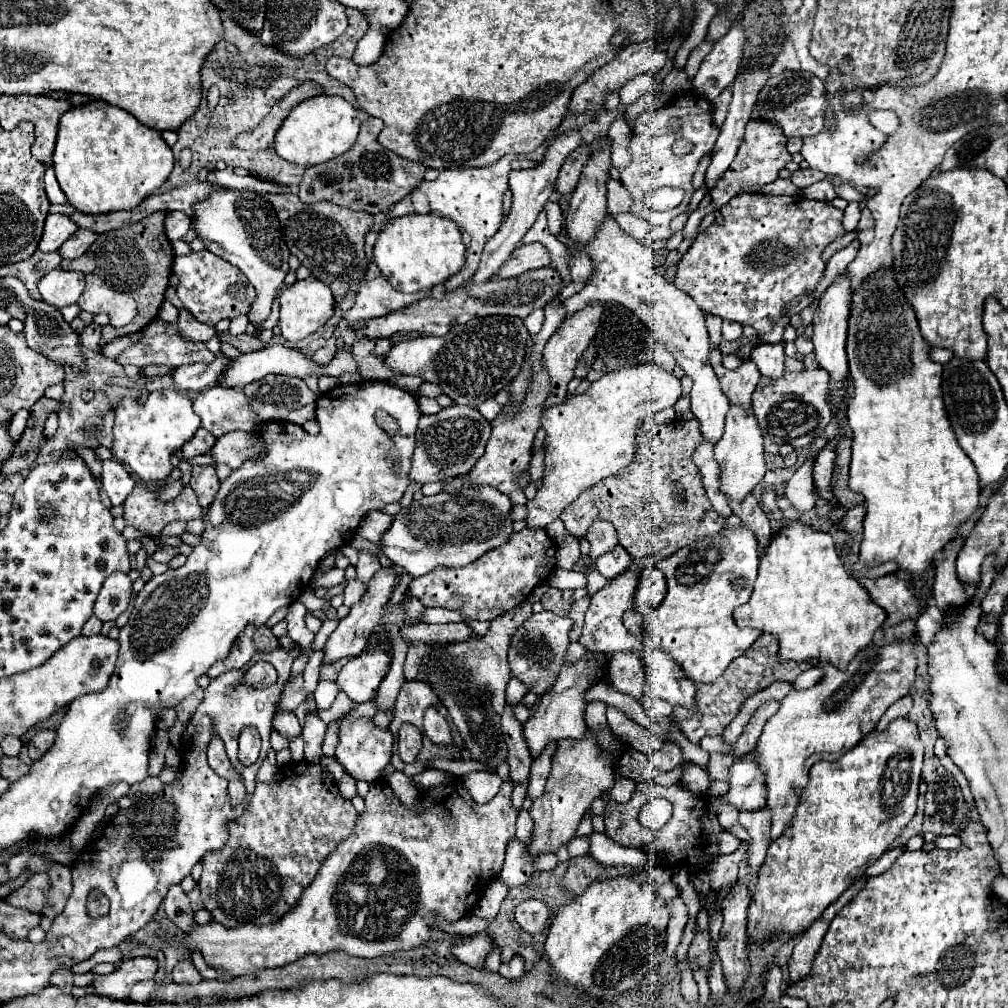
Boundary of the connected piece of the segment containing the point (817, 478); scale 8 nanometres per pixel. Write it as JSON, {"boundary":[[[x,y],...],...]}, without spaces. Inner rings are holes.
{"boundary":[[[832,440],[828,446],[824,446],[814,462],[814,484],[818,486],[818,490],[822,490],[822,498],[828,498],[830,502],[834,502],[832,494],[830,494],[830,474],[832,474],[832,464],[834,464],[834,444],[836,440]]]}

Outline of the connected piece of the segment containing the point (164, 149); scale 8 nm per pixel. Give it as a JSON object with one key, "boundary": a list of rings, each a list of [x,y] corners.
{"boundary":[[[102,100],[76,106],[60,118],[52,160],[62,192],[82,214],[134,210],[166,182],[174,168],[172,150],[160,132],[146,128],[126,110]]]}

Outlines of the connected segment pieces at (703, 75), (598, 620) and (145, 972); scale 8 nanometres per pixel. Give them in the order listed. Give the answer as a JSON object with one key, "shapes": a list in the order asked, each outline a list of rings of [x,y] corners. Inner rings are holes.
{"shapes":[[[[728,30],[726,36],[722,36],[712,52],[702,60],[696,76],[692,78],[692,86],[698,94],[706,96],[708,100],[714,100],[728,84],[732,84],[732,80],[736,78],[738,70],[740,70],[740,56],[742,56],[742,30]]],[[[630,566],[630,570],[626,574],[622,574],[622,578],[616,578],[614,582],[608,582],[602,590],[598,590],[592,600],[590,600],[590,608],[586,610],[586,620],[584,620],[584,628],[582,628],[582,636],[580,636],[580,644],[584,646],[584,650],[588,654],[602,654],[606,660],[612,658],[616,652],[630,652],[636,654],[638,660],[642,662],[642,668],[646,670],[646,662],[644,662],[644,642],[642,638],[630,634],[624,624],[622,624],[622,614],[626,610],[630,610],[634,606],[634,584],[638,580],[638,572],[636,566]]],[[[150,956],[142,958],[126,958],[120,968],[110,974],[94,974],[92,990],[96,994],[104,994],[114,1000],[126,1000],[130,996],[130,988],[140,980],[154,978],[158,970],[158,962]]]]}

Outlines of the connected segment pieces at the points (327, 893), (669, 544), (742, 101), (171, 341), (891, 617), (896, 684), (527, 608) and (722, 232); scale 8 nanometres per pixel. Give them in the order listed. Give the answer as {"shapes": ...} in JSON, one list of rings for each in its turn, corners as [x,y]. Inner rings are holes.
{"shapes":[[[[456,780],[452,782],[450,786],[438,786],[434,790],[428,790],[428,792],[422,792],[422,808],[424,810],[410,810],[406,806],[400,804],[400,800],[394,796],[394,792],[384,784],[384,782],[374,782],[370,786],[370,792],[366,794],[366,810],[362,816],[358,816],[356,820],[356,826],[354,826],[354,832],[350,834],[350,838],[346,838],[328,858],[326,862],[322,864],[322,868],[318,870],[314,882],[302,892],[300,900],[296,902],[294,910],[286,912],[286,916],[278,918],[276,922],[272,924],[266,924],[266,926],[254,926],[254,924],[246,924],[246,926],[236,926],[236,928],[224,928],[222,924],[218,922],[210,922],[206,926],[198,926],[198,930],[192,930],[190,934],[184,934],[184,940],[182,944],[188,948],[188,950],[198,950],[204,954],[206,958],[206,964],[216,968],[216,970],[228,970],[232,976],[246,976],[246,974],[256,974],[264,968],[276,968],[276,966],[284,966],[284,964],[290,964],[298,958],[302,958],[304,954],[324,954],[324,952],[332,952],[332,950],[342,950],[346,954],[352,954],[352,956],[360,956],[360,958],[378,958],[378,956],[386,956],[386,954],[392,954],[392,952],[398,952],[398,950],[412,950],[416,946],[422,946],[430,940],[446,940],[446,938],[452,938],[452,934],[448,932],[442,932],[438,930],[434,924],[438,922],[456,922],[456,920],[462,920],[464,916],[468,916],[476,904],[480,902],[484,890],[488,888],[488,884],[500,874],[502,870],[502,864],[504,864],[504,852],[506,852],[506,842],[510,838],[514,838],[514,824],[516,824],[516,814],[518,810],[512,810],[510,806],[510,794],[512,794],[512,788],[514,784],[512,782],[504,782],[500,792],[486,804],[476,804],[472,800],[472,796],[468,794],[468,790]]],[[[696,418],[674,420],[670,424],[646,420],[636,434],[636,456],[630,466],[586,490],[560,514],[566,530],[572,536],[582,538],[596,520],[608,520],[614,524],[620,544],[632,558],[648,556],[656,564],[680,548],[700,542],[706,536],[720,534],[724,520],[732,516],[732,508],[718,492],[718,464],[712,454],[714,444],[702,440],[704,436]],[[710,502],[724,520],[712,510]]],[[[756,70],[750,74],[750,80],[742,80],[738,78],[734,84],[732,84],[732,102],[730,102],[730,108],[728,108],[728,116],[720,128],[720,136],[712,148],[712,160],[710,160],[710,166],[706,170],[706,178],[704,178],[704,184],[708,190],[714,188],[714,184],[722,178],[722,174],[728,170],[728,166],[732,164],[732,160],[736,158],[736,150],[740,148],[742,140],[744,140],[744,130],[746,130],[746,124],[750,122],[750,114],[756,106],[756,94],[758,90],[766,84],[766,80],[770,78],[770,74],[766,70]]],[[[154,320],[154,322],[146,328],[144,338],[142,338],[136,346],[124,350],[124,352],[116,358],[116,362],[122,364],[122,366],[126,366],[126,364],[134,364],[134,366],[138,366],[138,368],[146,368],[146,366],[166,366],[166,368],[174,370],[174,368],[184,366],[184,364],[198,364],[198,362],[210,364],[210,362],[214,362],[214,358],[216,358],[216,354],[212,354],[212,352],[206,348],[206,344],[186,342],[186,340],[184,340],[182,336],[178,336],[166,322]]],[[[888,574],[876,580],[860,578],[860,582],[870,592],[872,600],[886,610],[888,618],[884,622],[884,628],[898,626],[900,622],[906,622],[906,620],[918,620],[920,616],[918,598],[914,596],[914,592],[910,590],[904,578]]],[[[912,640],[902,644],[880,646],[880,648],[872,644],[870,648],[862,650],[862,654],[854,658],[854,662],[850,662],[850,670],[842,672],[842,670],[834,670],[832,666],[826,666],[824,678],[820,684],[808,690],[794,690],[780,702],[780,710],[766,722],[754,750],[754,756],[756,756],[754,762],[766,776],[766,788],[768,788],[766,808],[772,814],[772,828],[770,828],[772,840],[778,838],[786,830],[786,826],[792,822],[794,812],[800,804],[798,790],[802,790],[808,784],[810,780],[808,770],[812,768],[812,764],[820,760],[836,760],[844,754],[844,750],[848,752],[850,748],[854,748],[868,732],[874,730],[876,722],[886,712],[886,708],[910,692],[914,682],[914,672],[916,672],[916,658],[914,658],[912,646],[914,646]]],[[[522,602],[514,610],[492,620],[486,636],[470,636],[458,644],[442,646],[410,646],[404,662],[406,680],[430,680],[438,690],[442,704],[448,708],[458,732],[464,740],[466,750],[476,762],[496,770],[506,762],[506,742],[500,728],[500,716],[506,708],[504,692],[510,680],[510,666],[506,660],[508,642],[514,630],[532,614],[532,604]]],[[[740,194],[736,198],[732,198],[726,206],[720,208],[722,216],[724,216],[724,222],[722,224],[712,224],[710,228],[706,228],[704,232],[698,234],[698,238],[694,240],[694,246],[682,256],[680,264],[678,264],[678,270],[676,270],[676,276],[674,276],[674,284],[688,292],[694,302],[698,304],[698,308],[702,308],[704,314],[712,314],[712,316],[718,316],[722,320],[732,320],[732,322],[738,322],[742,326],[752,326],[760,336],[762,334],[768,334],[782,318],[782,314],[786,312],[786,306],[798,298],[798,296],[804,296],[804,294],[812,294],[816,290],[816,286],[820,284],[824,272],[826,272],[826,262],[822,260],[822,252],[828,244],[832,244],[836,238],[842,238],[846,232],[844,232],[844,226],[842,226],[842,210],[836,210],[830,202],[818,202],[818,200],[808,200],[806,198],[806,208],[802,208],[802,198],[800,196],[766,196],[766,194]]]]}

